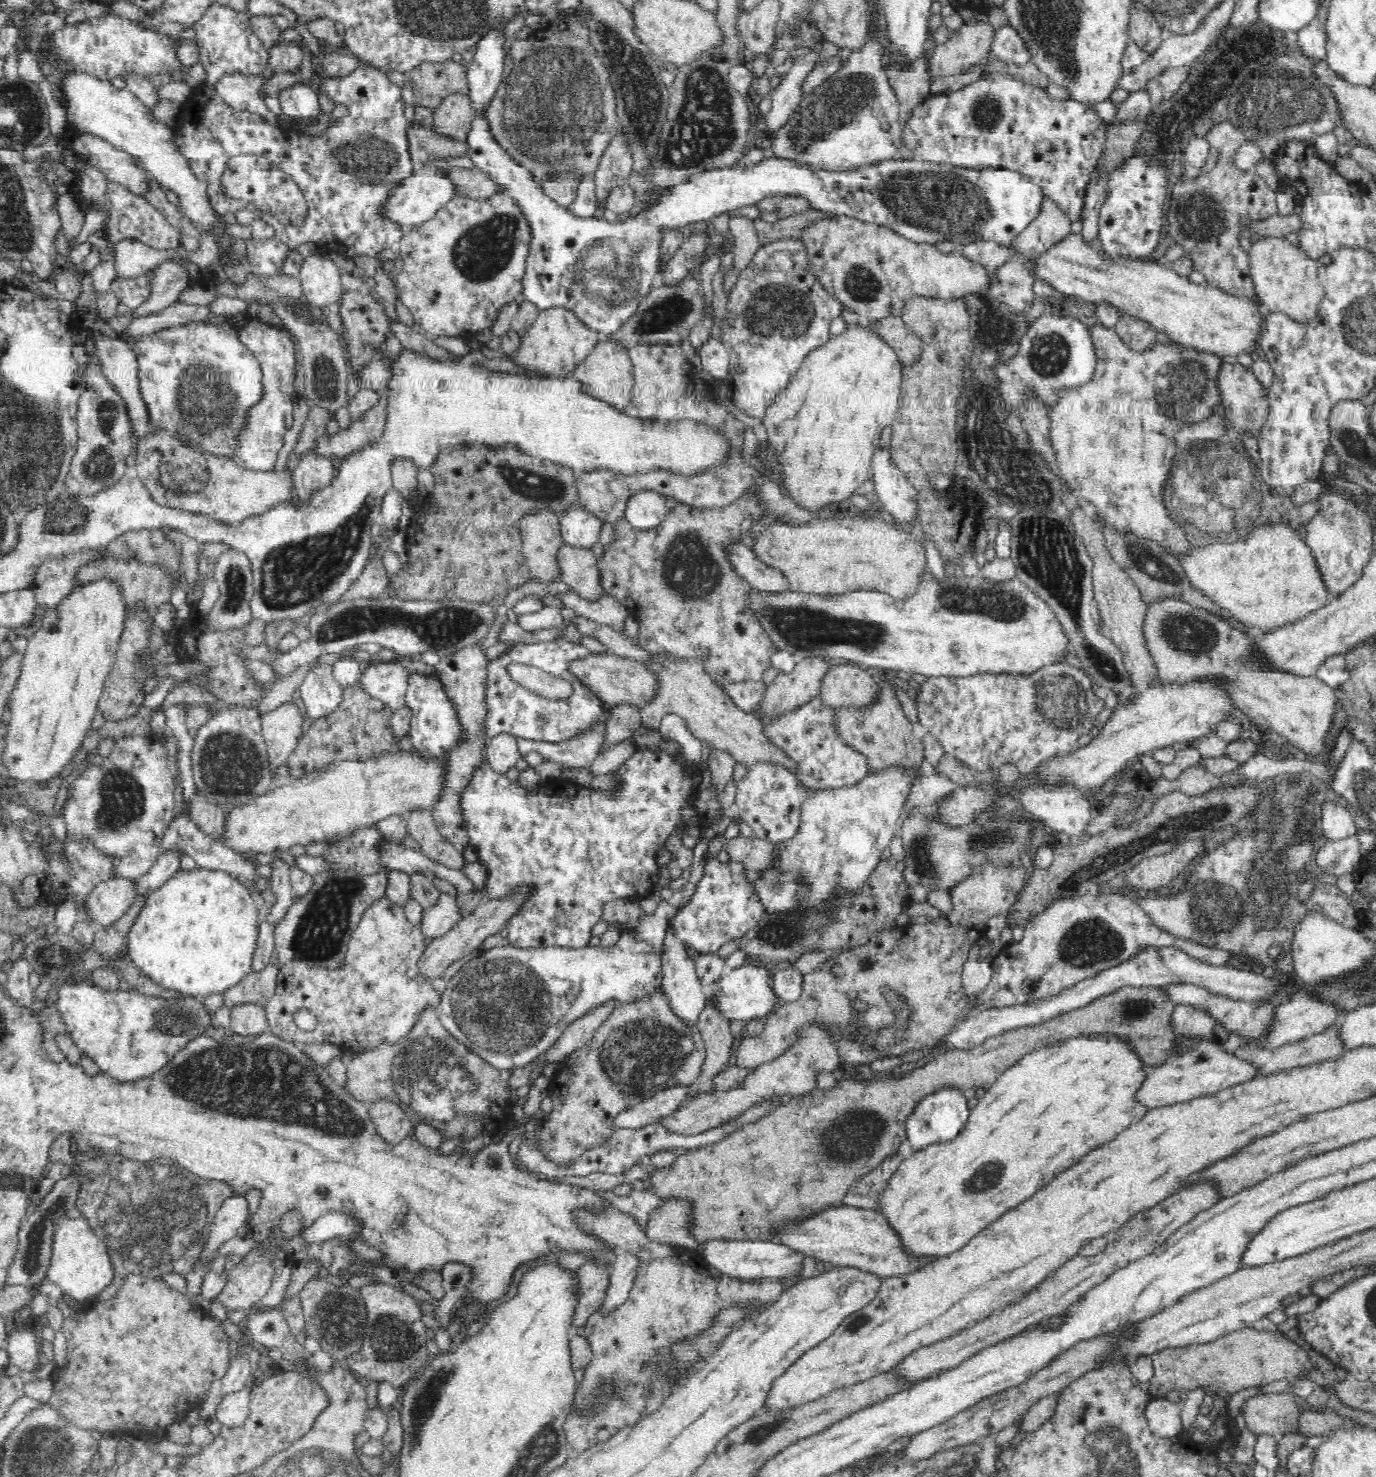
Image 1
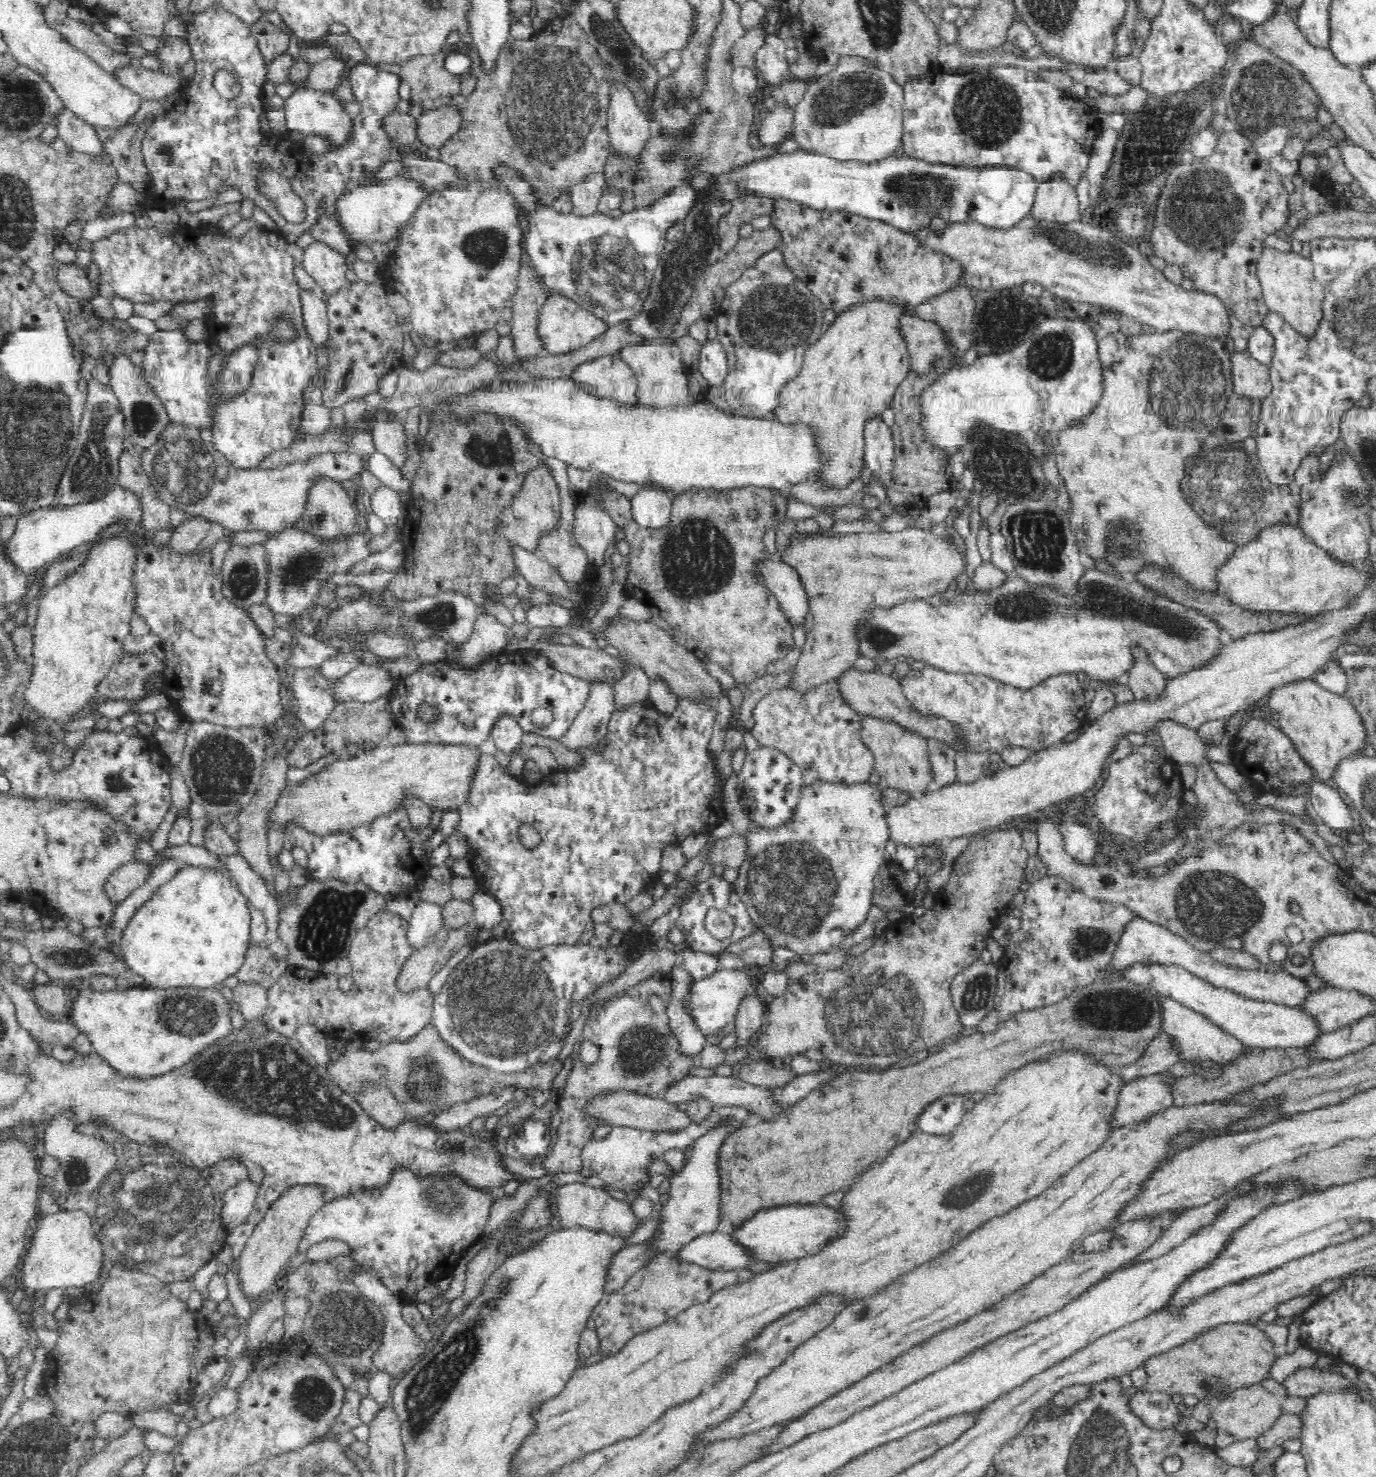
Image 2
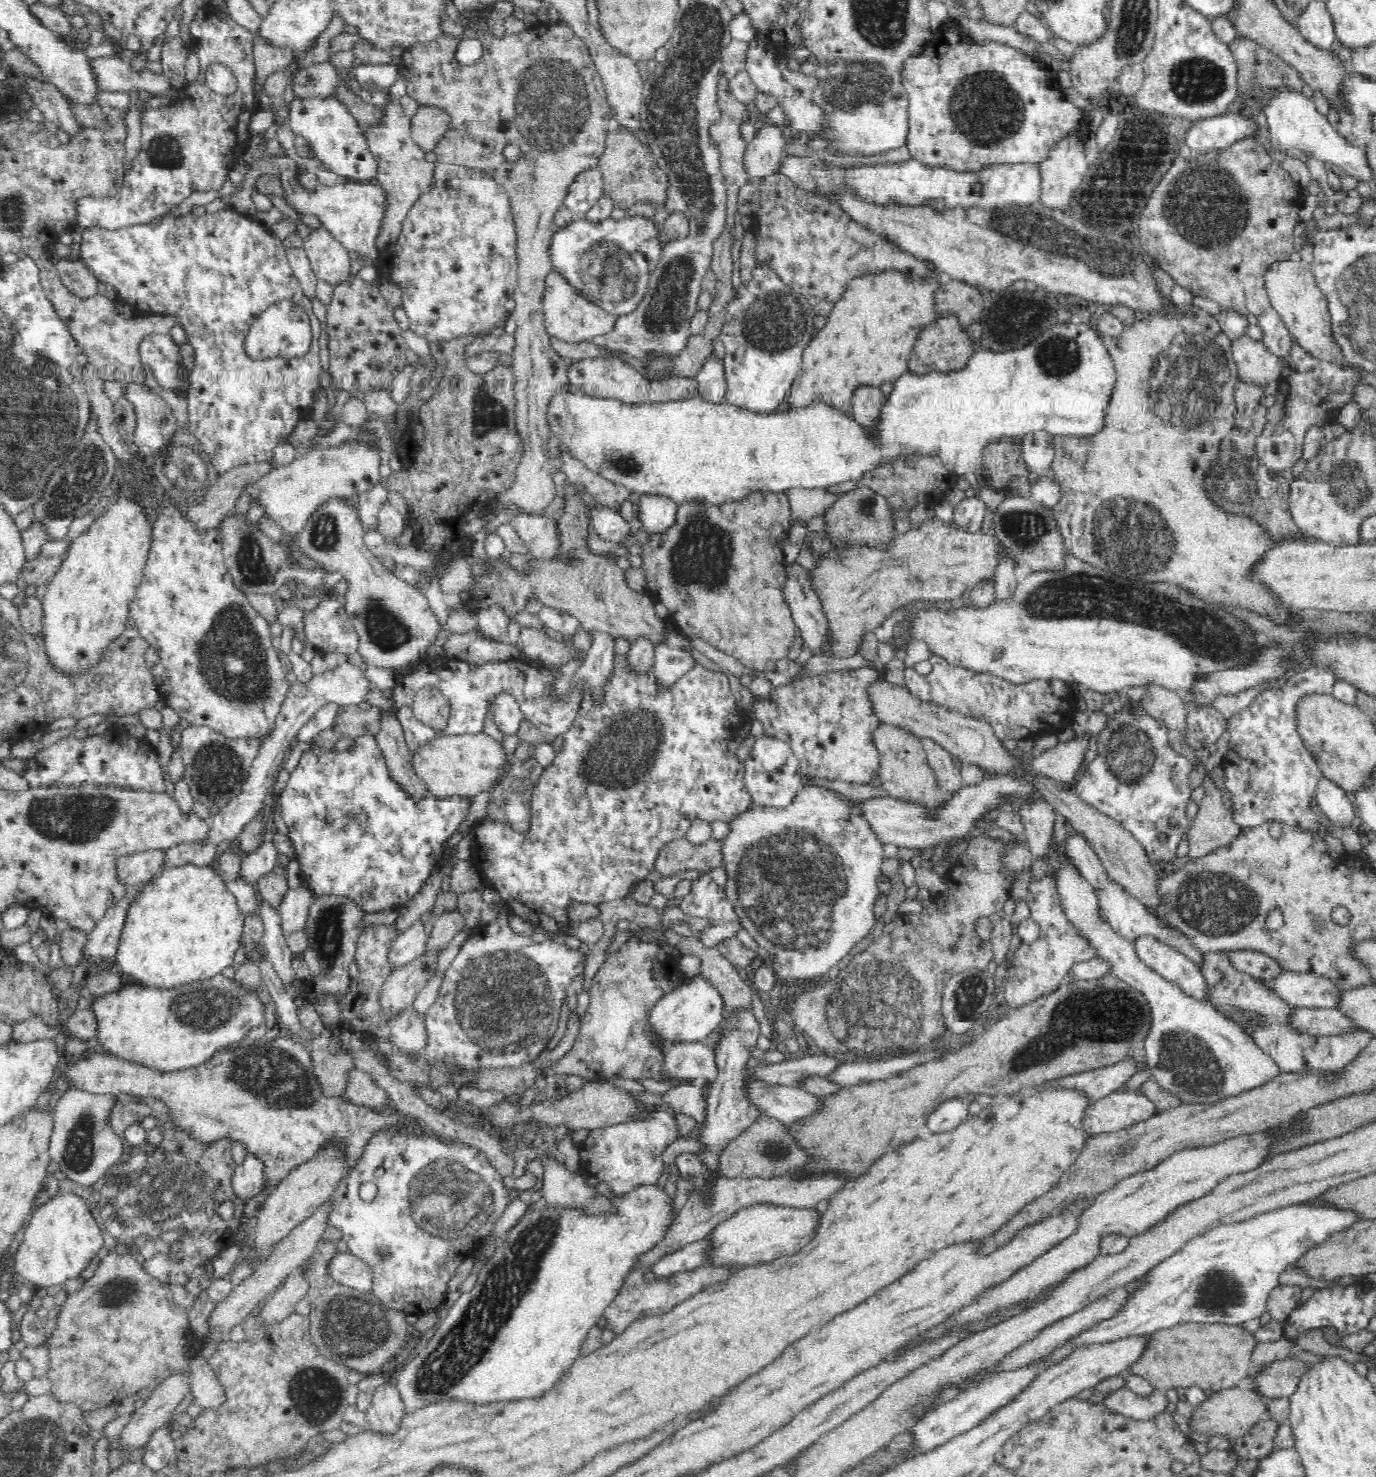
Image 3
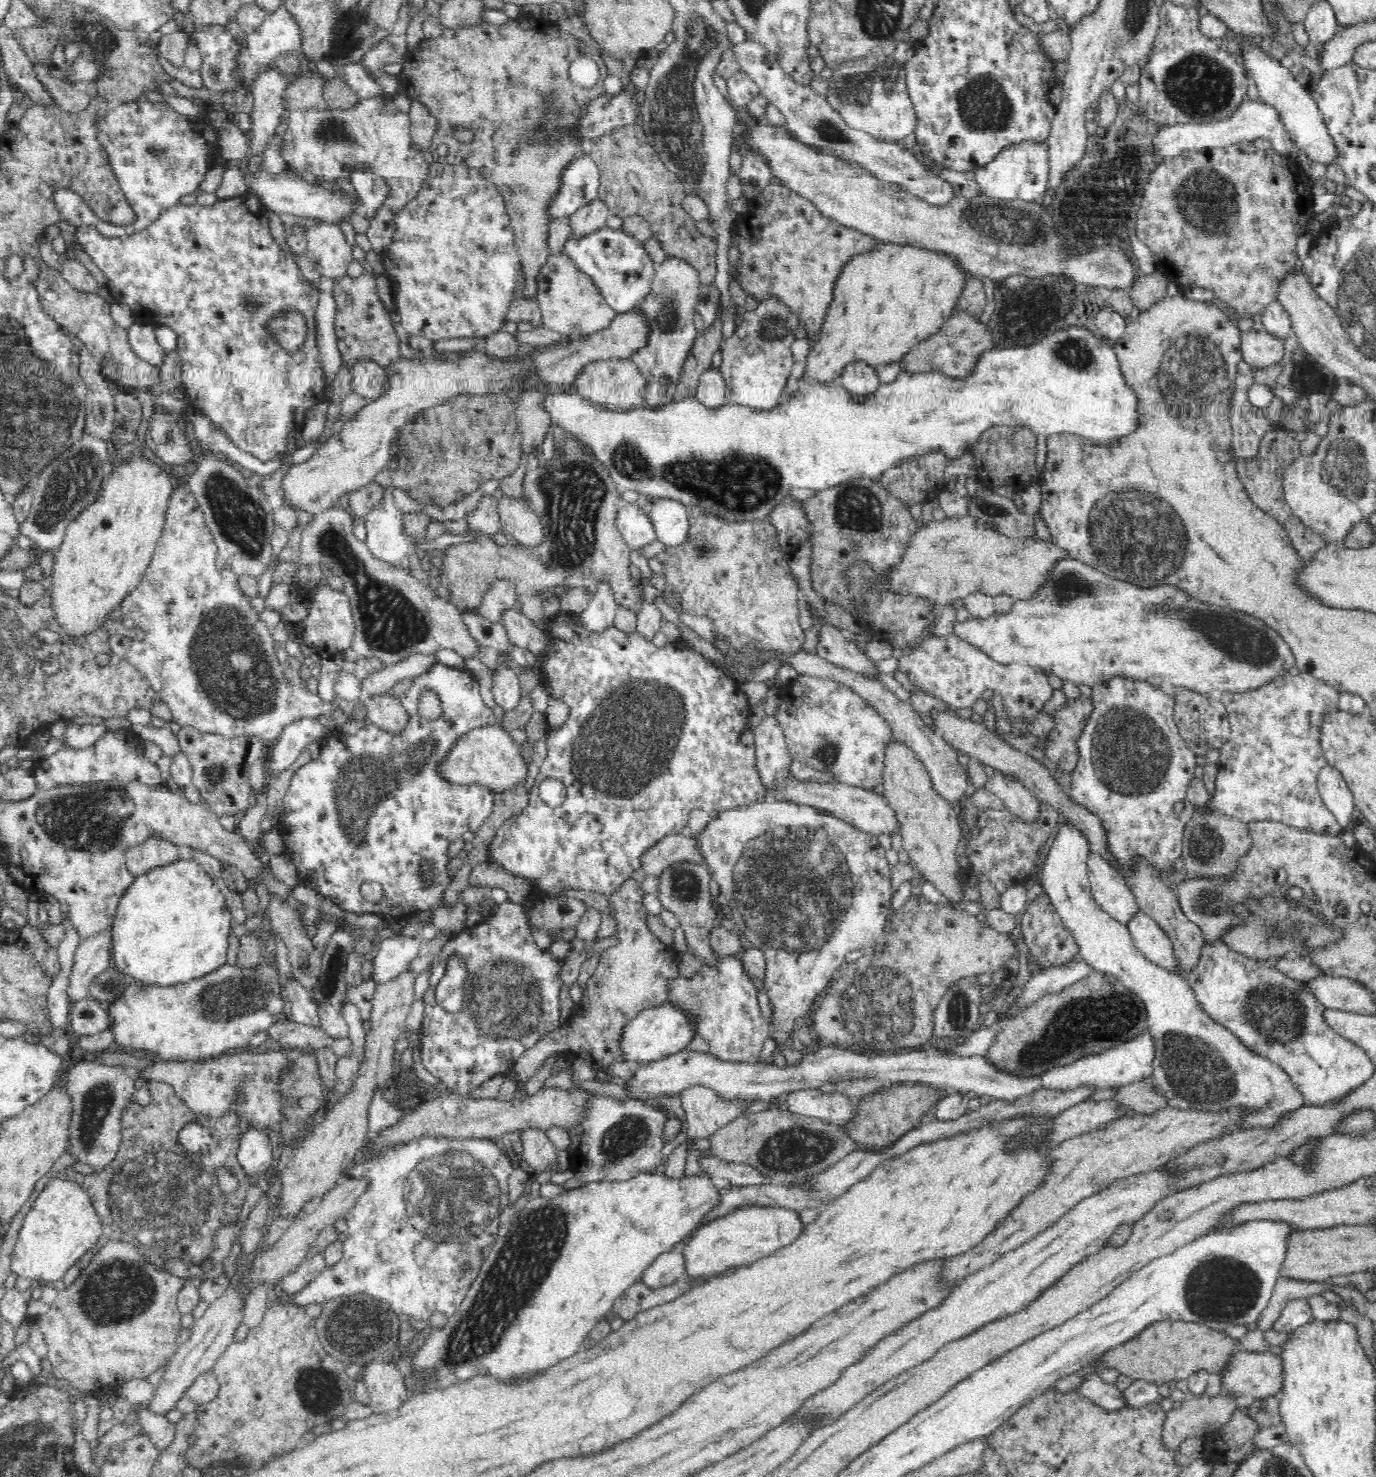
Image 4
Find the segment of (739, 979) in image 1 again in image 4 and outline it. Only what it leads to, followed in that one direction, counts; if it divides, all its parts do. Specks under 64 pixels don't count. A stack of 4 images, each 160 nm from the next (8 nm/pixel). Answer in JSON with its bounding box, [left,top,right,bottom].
[618,1003,694,1067]

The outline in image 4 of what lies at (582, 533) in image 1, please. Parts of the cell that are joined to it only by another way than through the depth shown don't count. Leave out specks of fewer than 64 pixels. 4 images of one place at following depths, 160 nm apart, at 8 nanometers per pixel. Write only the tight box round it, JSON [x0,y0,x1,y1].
[616,502,658,550]

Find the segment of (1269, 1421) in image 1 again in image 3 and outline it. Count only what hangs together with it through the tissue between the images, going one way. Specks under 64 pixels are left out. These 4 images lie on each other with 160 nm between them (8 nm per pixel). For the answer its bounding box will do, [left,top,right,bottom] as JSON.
[1188,1388,1266,1438]

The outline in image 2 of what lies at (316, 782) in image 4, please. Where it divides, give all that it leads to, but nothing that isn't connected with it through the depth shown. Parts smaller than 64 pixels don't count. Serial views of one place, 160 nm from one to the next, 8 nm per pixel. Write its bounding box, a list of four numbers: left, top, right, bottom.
[283,649,589,900]

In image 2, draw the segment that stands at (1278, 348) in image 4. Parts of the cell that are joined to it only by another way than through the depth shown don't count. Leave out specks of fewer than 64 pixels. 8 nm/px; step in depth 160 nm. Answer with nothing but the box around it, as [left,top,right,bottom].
[1231,349,1271,400]

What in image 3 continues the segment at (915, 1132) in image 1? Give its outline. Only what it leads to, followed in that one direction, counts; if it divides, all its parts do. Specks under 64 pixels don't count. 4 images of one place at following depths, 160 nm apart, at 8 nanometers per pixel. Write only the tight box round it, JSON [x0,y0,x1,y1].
[927,1097,968,1133]

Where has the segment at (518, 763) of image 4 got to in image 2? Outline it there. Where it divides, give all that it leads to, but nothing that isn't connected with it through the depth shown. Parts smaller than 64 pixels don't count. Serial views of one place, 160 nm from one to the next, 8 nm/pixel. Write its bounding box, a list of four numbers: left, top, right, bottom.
[270,742,480,835]

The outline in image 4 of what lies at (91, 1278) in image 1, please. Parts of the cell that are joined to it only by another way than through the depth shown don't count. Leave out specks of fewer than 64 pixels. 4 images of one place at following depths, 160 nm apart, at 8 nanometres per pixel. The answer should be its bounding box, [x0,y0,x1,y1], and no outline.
[12,1176,102,1284]

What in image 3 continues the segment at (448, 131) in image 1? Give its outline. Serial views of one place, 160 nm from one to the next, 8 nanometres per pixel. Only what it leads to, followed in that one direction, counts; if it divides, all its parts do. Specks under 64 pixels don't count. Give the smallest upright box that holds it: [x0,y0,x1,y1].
[411,106,450,151]

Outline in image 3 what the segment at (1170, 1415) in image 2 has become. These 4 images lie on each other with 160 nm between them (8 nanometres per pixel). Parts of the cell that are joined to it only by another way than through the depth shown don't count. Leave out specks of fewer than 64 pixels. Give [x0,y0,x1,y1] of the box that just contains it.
[1104,1387,1168,1420]

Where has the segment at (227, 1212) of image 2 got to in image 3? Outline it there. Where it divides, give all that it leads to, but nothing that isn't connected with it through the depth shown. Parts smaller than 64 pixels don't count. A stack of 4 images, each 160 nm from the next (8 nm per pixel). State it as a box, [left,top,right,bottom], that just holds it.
[232,1151,266,1203]

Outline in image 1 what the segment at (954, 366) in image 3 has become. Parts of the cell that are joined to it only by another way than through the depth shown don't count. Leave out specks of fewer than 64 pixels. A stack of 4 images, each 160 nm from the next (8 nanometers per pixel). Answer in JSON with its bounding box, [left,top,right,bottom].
[877,316,924,364]

